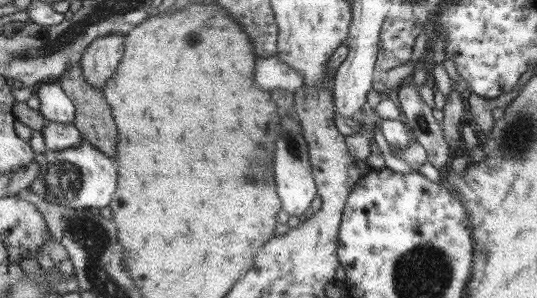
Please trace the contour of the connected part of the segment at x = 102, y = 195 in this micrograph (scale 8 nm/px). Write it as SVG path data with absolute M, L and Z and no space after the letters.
M43 131L42 137L46 154L43 158L37 158L37 162L41 163L41 175L32 187L37 195L53 204L63 204L73 210L101 209L112 203L112 196L116 194L119 183L119 166L113 157L107 156L101 149L85 141L73 145L69 150L49 151Z

